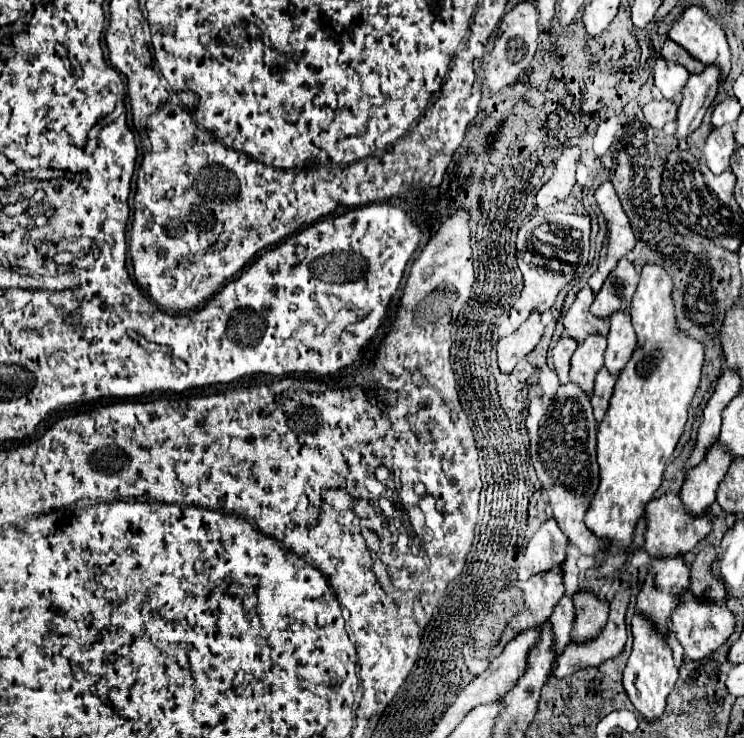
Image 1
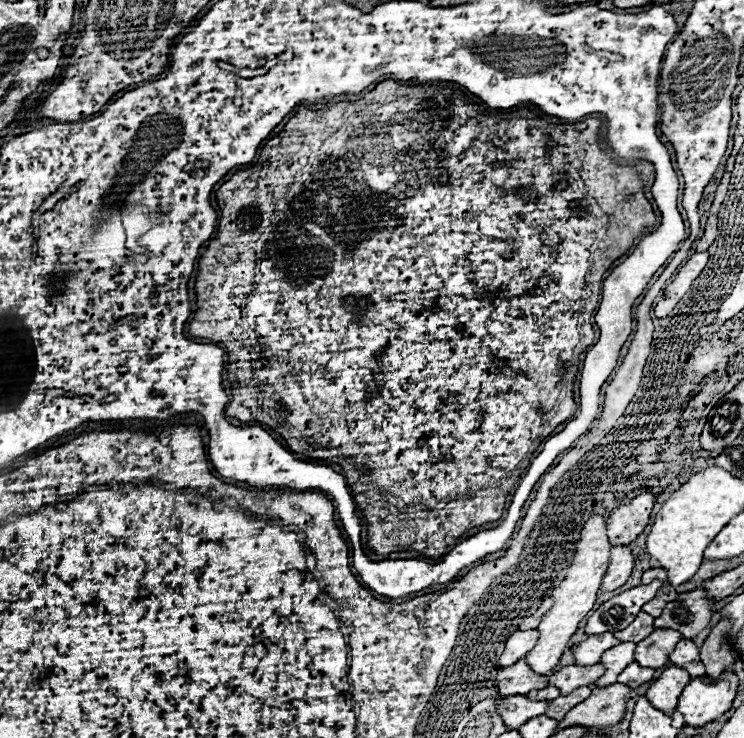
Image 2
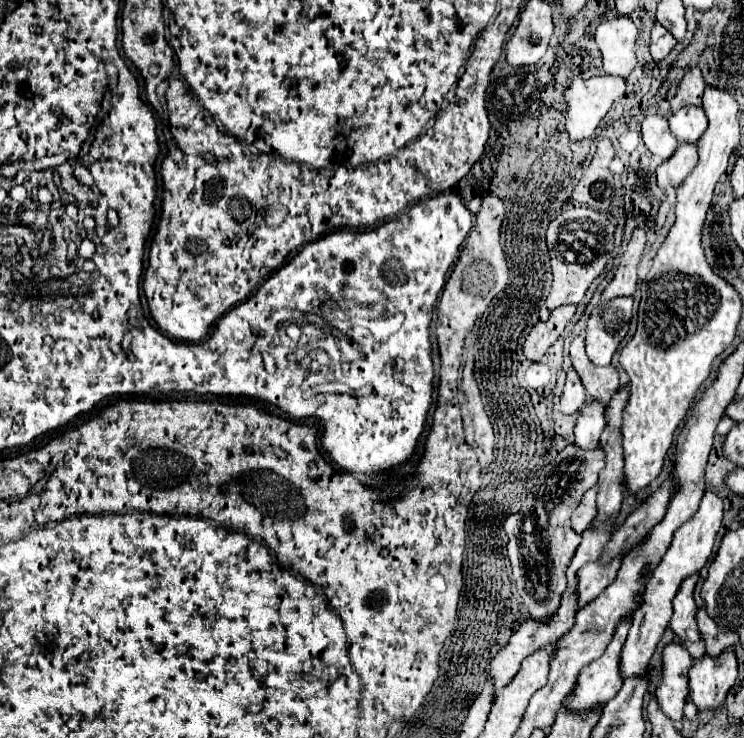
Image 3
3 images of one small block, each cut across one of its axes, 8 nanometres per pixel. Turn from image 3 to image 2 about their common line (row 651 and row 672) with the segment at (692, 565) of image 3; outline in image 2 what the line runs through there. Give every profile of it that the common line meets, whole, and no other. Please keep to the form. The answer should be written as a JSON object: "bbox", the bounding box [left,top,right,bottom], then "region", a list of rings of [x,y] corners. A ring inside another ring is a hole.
{"bbox":[618,662,654,688],"region":[[[632,662],[618,676],[618,682],[630,684],[630,688],[638,688],[640,684],[644,684],[644,682],[648,682],[652,678],[654,678],[654,670],[652,668],[642,668],[638,662]]]}

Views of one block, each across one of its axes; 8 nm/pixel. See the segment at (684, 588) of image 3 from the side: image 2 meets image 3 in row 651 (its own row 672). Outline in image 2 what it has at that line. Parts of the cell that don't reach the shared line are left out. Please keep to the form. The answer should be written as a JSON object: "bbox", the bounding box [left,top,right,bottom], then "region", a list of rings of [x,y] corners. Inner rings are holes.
{"bbox":[670,638,704,678],"region":[[[682,638],[676,644],[674,652],[670,654],[670,662],[674,666],[684,668],[692,678],[704,676],[704,664],[698,658],[698,646],[692,640],[688,640],[688,638]]]}

